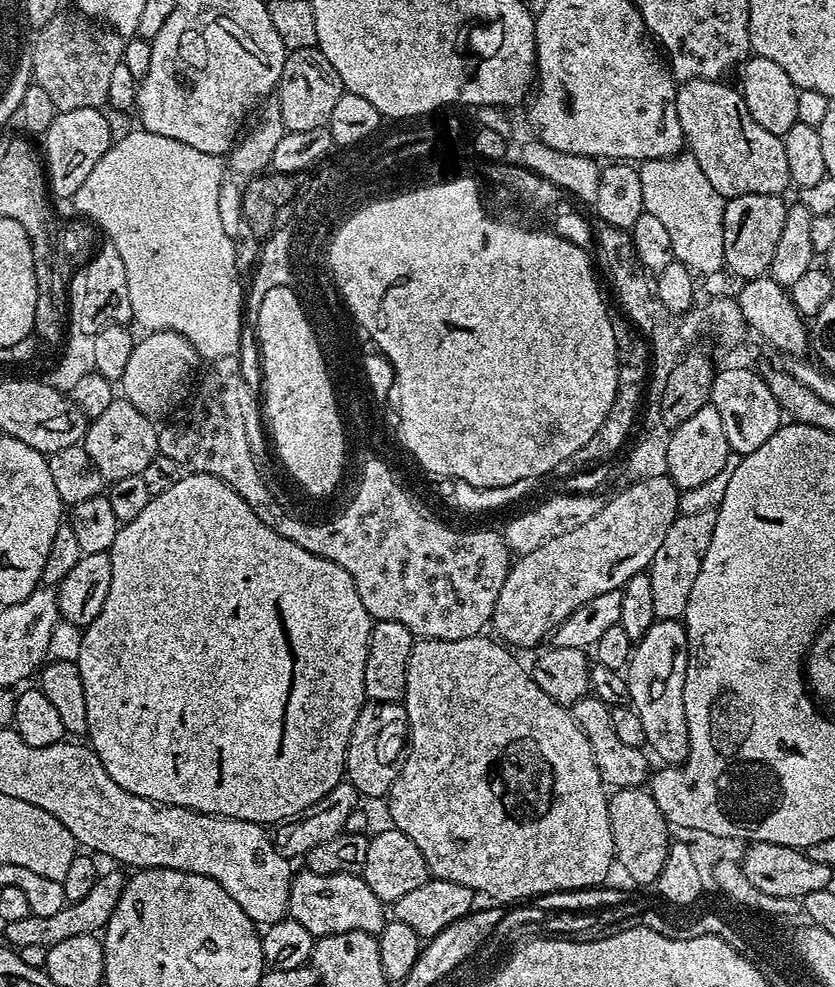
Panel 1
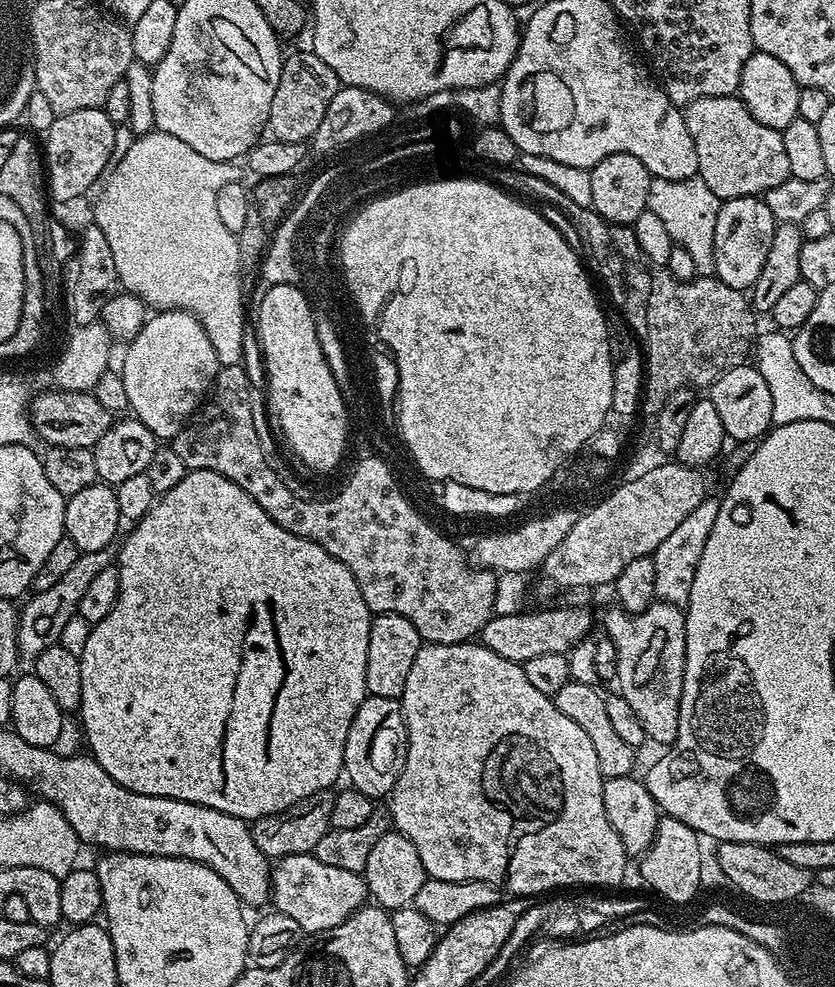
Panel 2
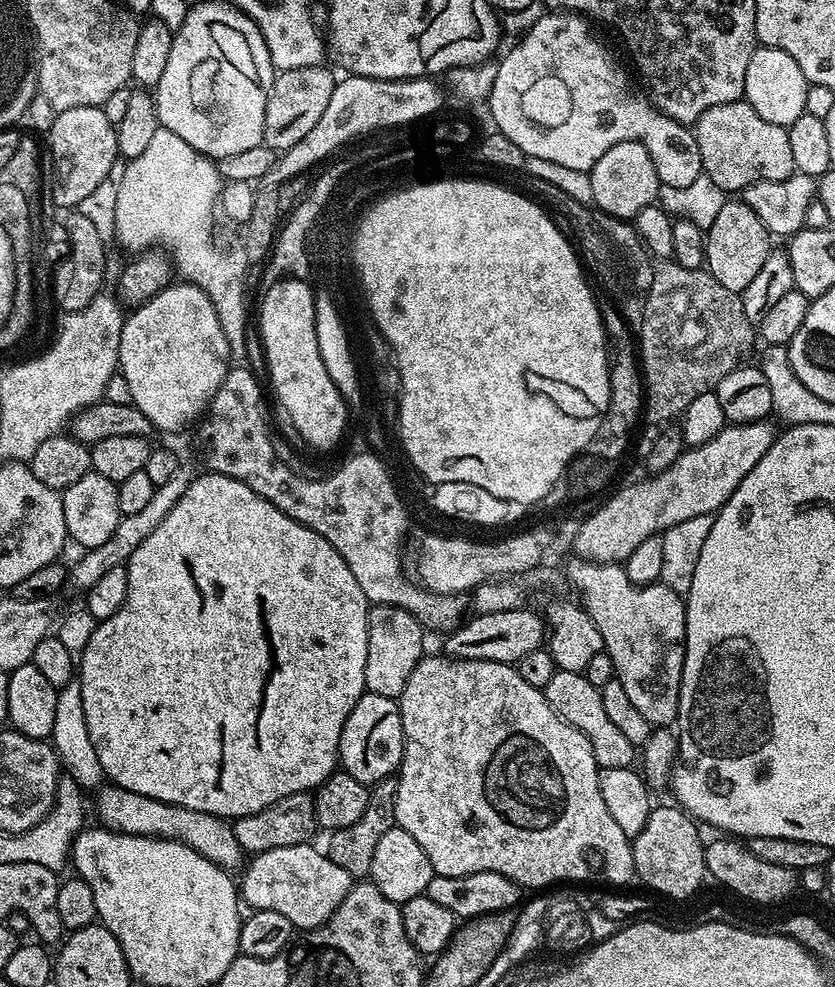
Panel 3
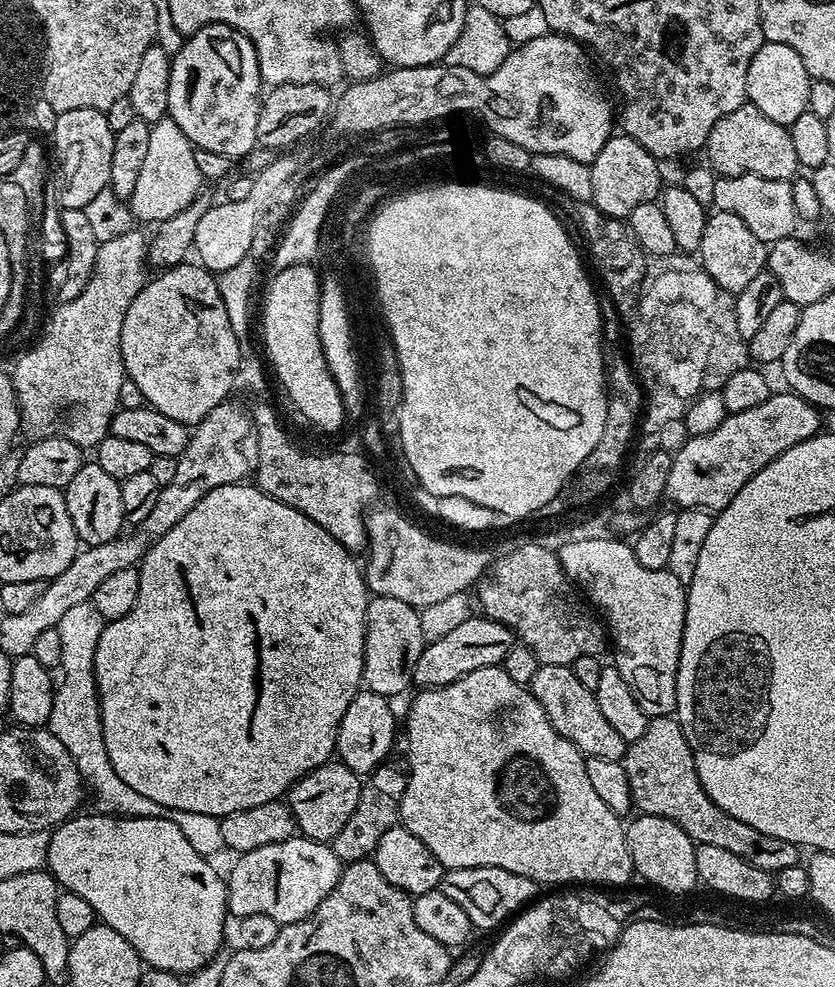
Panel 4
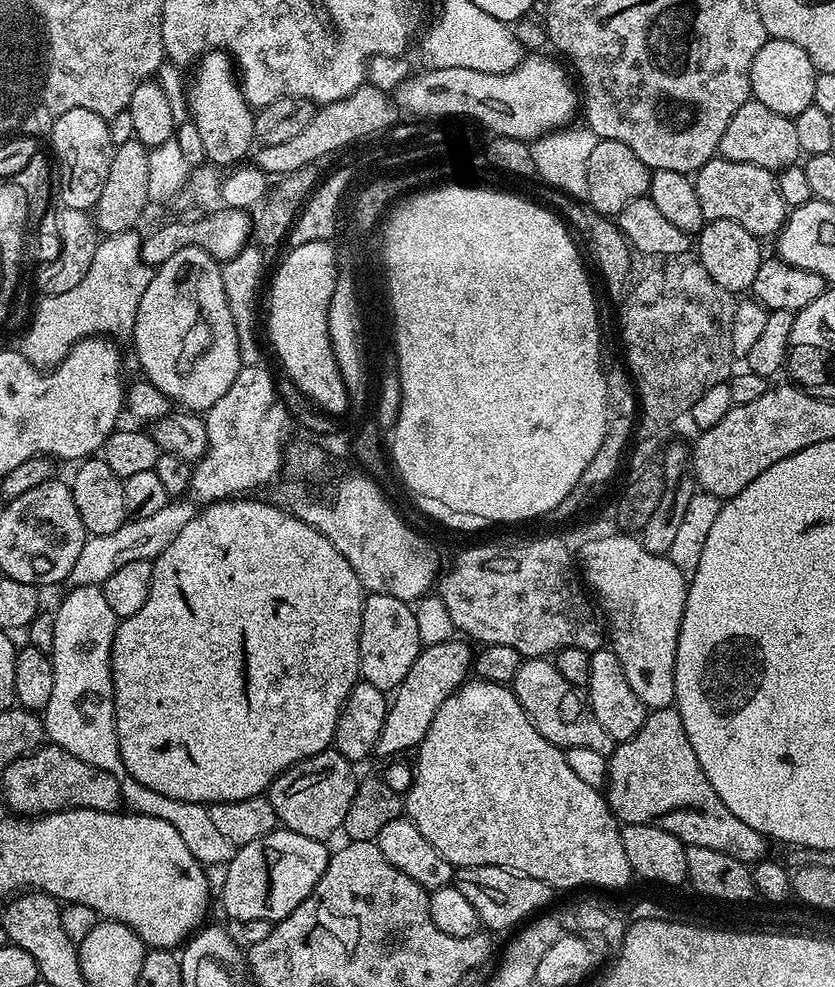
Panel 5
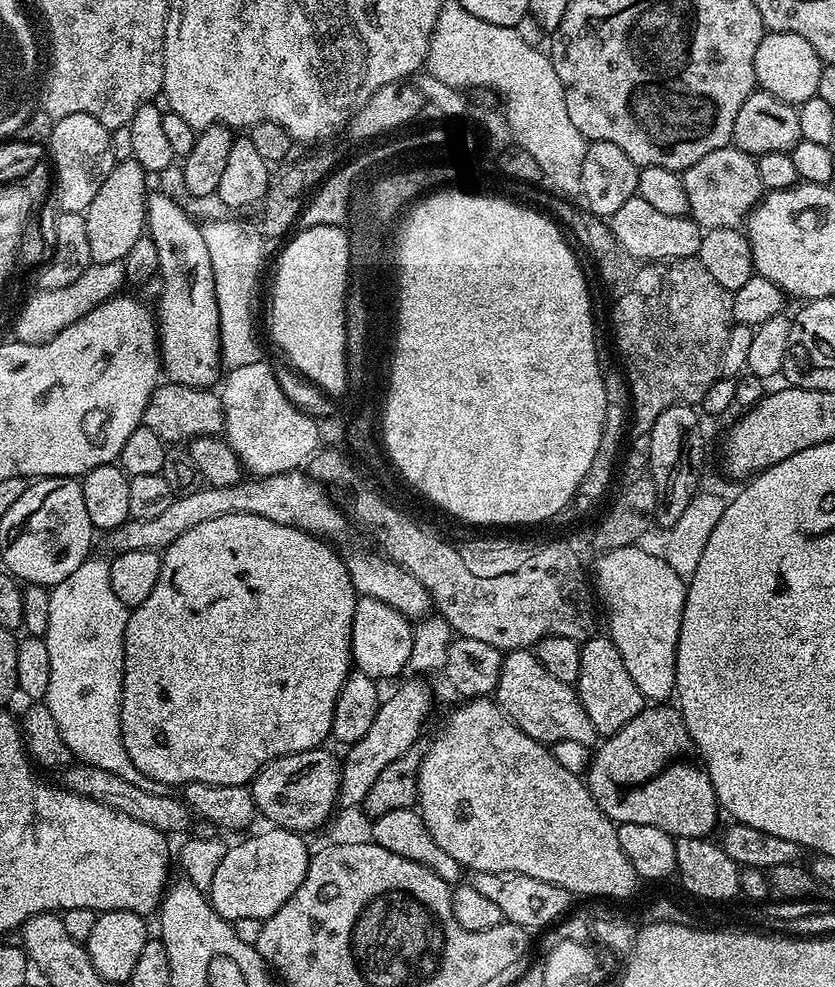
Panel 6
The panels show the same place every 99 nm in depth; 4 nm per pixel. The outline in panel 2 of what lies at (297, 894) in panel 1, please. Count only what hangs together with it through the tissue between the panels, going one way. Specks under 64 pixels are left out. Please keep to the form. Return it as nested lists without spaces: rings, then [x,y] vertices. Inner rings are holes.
[[[303,852],[293,856],[281,856],[275,861],[271,903],[275,911],[294,918],[301,933],[319,934],[346,922],[346,918],[365,907],[368,899],[368,886],[361,873],[326,866],[326,862],[318,862],[315,854]]]

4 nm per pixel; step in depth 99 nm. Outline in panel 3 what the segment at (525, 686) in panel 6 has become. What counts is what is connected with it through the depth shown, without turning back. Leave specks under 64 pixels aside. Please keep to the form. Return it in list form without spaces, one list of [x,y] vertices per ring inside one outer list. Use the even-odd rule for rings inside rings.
[[[557,670],[554,678],[550,678],[550,682],[546,682],[546,686],[542,690],[546,702],[550,702],[550,706],[555,712],[561,716],[570,726],[574,726],[574,730],[582,730],[586,734],[586,738],[590,742],[590,750],[594,750],[594,758],[596,765],[602,768],[630,768],[633,767],[634,761],[637,759],[637,745],[631,744],[628,739],[618,731],[618,726],[614,726],[614,721],[608,717],[606,710],[602,706],[602,694],[599,688],[596,688],[585,678],[583,672],[571,672],[570,670]]]

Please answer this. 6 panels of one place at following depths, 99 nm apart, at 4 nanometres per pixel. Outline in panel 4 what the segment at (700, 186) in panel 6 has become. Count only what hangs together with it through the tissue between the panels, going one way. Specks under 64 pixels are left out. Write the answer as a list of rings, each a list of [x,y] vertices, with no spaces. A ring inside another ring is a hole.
[[[753,172],[741,176],[722,176],[714,186],[711,207],[718,212],[738,214],[738,218],[742,218],[742,222],[746,222],[746,226],[753,231],[754,238],[769,246],[797,231],[798,217],[794,208],[792,180],[762,178]]]

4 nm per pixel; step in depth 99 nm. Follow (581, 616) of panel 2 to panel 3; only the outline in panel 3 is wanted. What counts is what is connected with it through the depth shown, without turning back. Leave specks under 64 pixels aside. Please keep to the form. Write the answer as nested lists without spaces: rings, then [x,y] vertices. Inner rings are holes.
[[[531,607],[498,610],[498,614],[473,615],[465,619],[454,632],[447,633],[448,640],[442,648],[443,655],[453,660],[489,660],[515,665],[530,650],[538,650],[546,640],[546,624],[541,613],[531,612]]]

